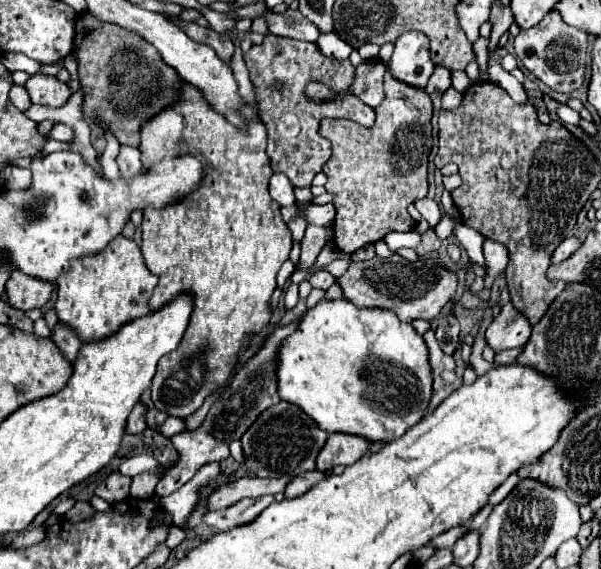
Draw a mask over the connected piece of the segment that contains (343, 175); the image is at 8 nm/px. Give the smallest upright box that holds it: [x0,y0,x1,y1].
[319,73,431,253]

